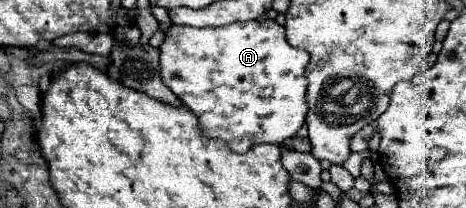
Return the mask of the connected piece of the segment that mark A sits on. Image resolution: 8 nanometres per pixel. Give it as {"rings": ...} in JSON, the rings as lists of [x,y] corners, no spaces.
{"rings":[[[250,20],[250,22],[236,22],[236,24],[228,24],[228,26],[220,26],[220,28],[194,28],[194,26],[180,26],[180,24],[172,24],[166,32],[166,38],[160,46],[160,72],[162,72],[162,80],[164,84],[184,102],[184,106],[188,110],[192,110],[196,114],[196,118],[200,120],[202,132],[206,136],[212,138],[224,138],[224,142],[228,142],[228,146],[234,152],[246,152],[248,148],[252,148],[254,144],[278,144],[282,146],[284,140],[296,136],[296,132],[302,128],[306,114],[308,114],[308,106],[306,106],[306,76],[304,76],[304,68],[308,64],[308,52],[302,48],[294,48],[288,44],[286,40],[286,30],[284,26],[280,26],[276,20]]]}

